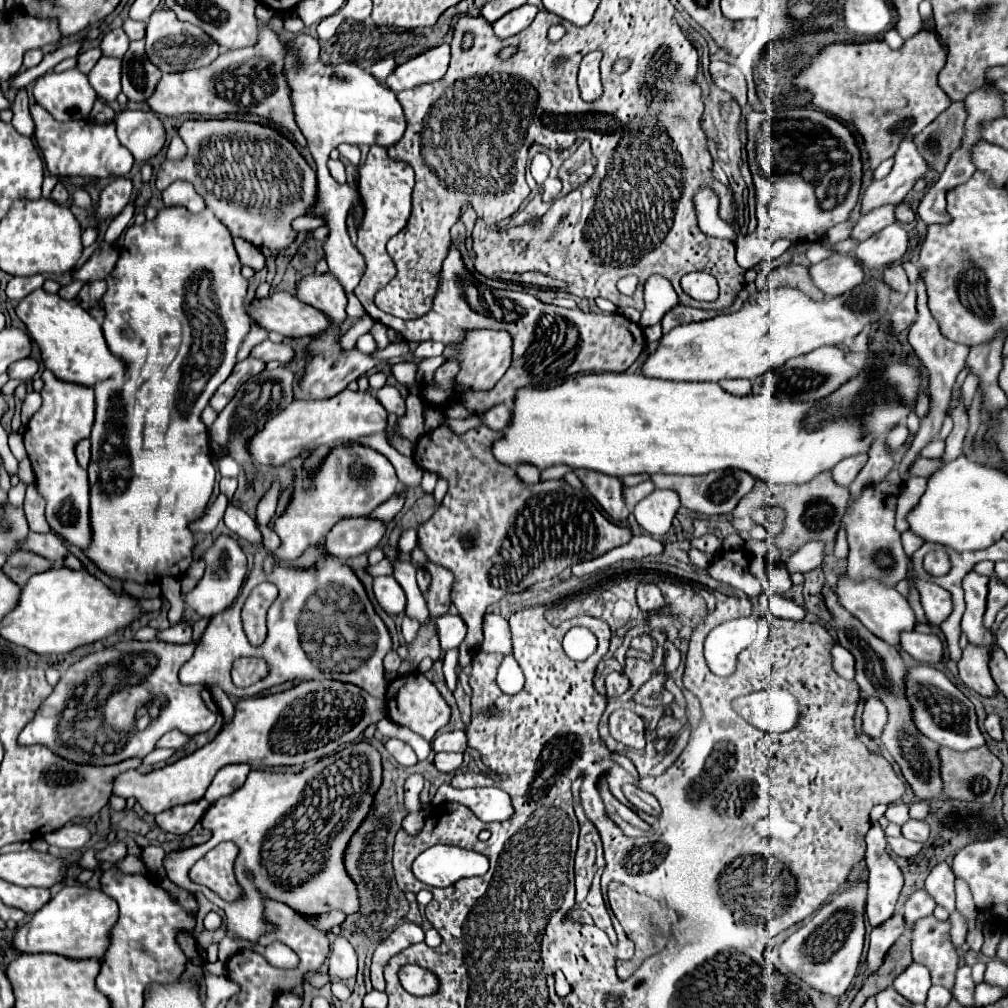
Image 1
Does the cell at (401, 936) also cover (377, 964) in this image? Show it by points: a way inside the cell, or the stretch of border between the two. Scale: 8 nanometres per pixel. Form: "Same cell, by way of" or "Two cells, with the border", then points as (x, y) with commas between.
Same cell, by way of (390, 948)

